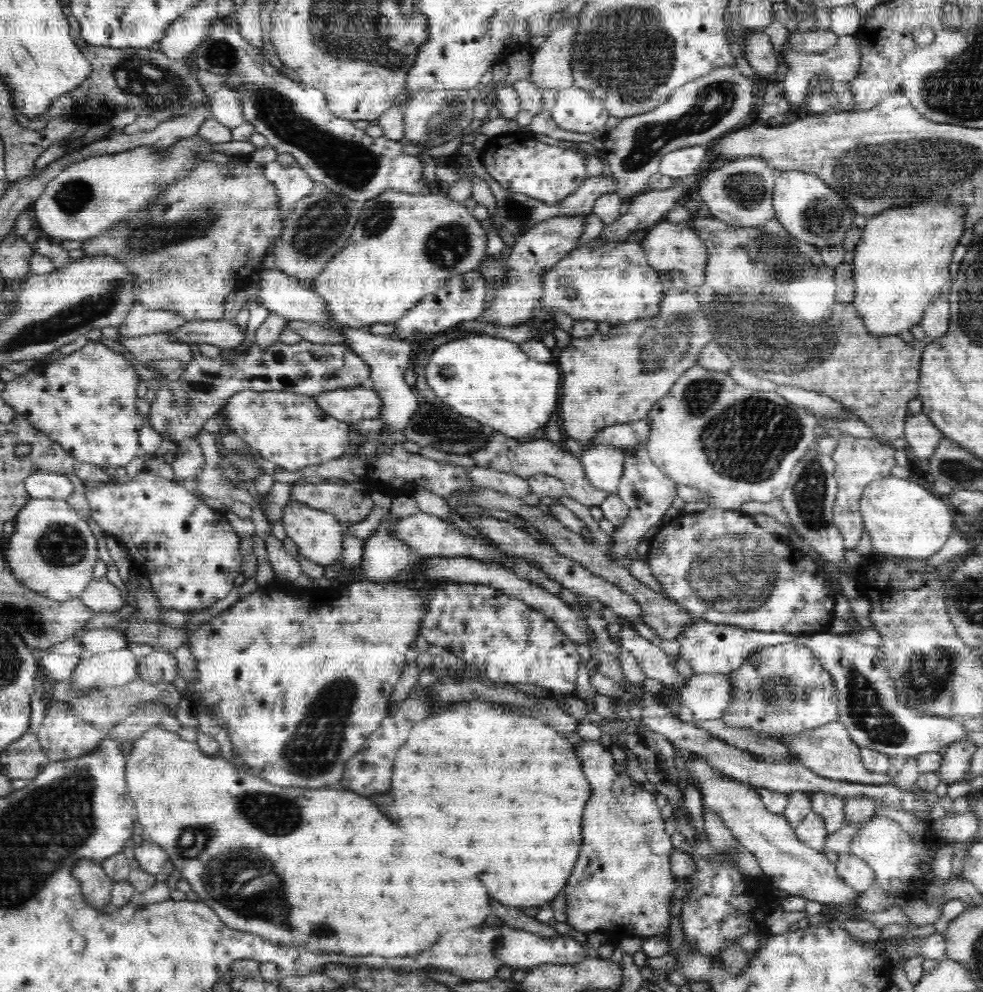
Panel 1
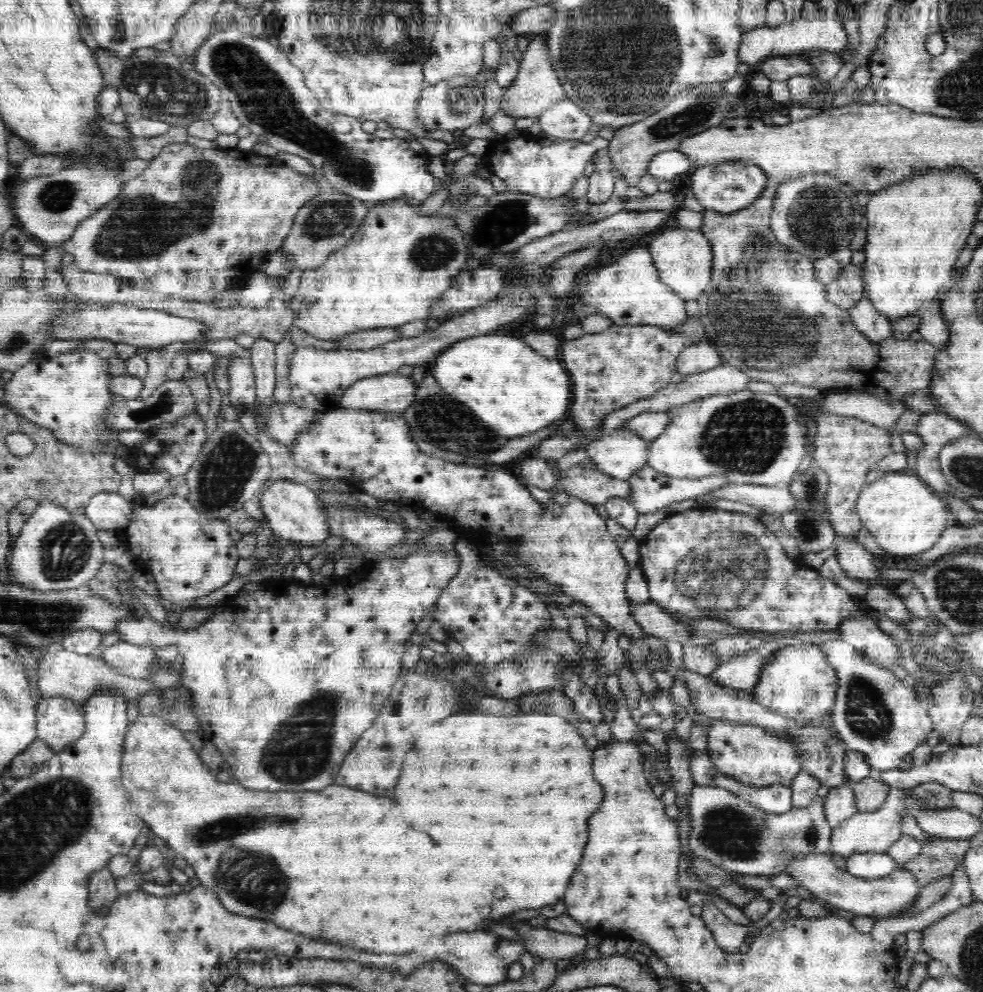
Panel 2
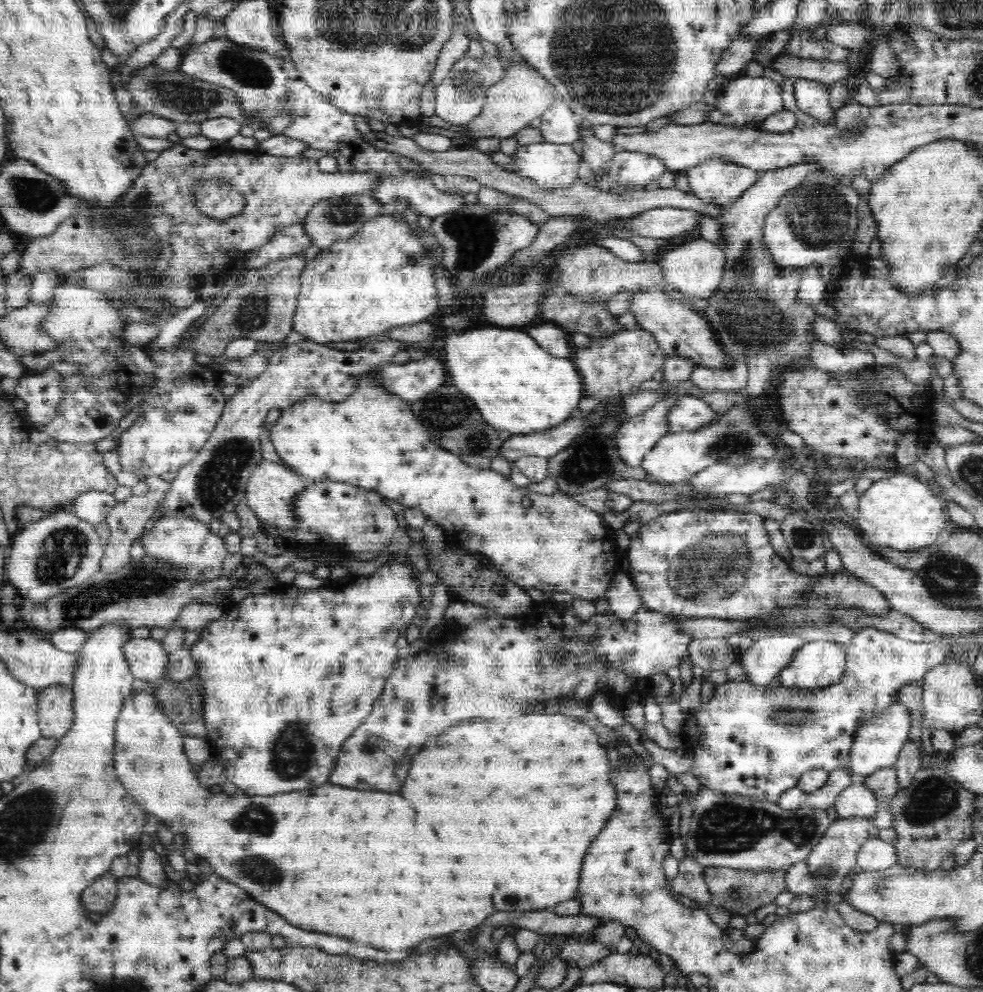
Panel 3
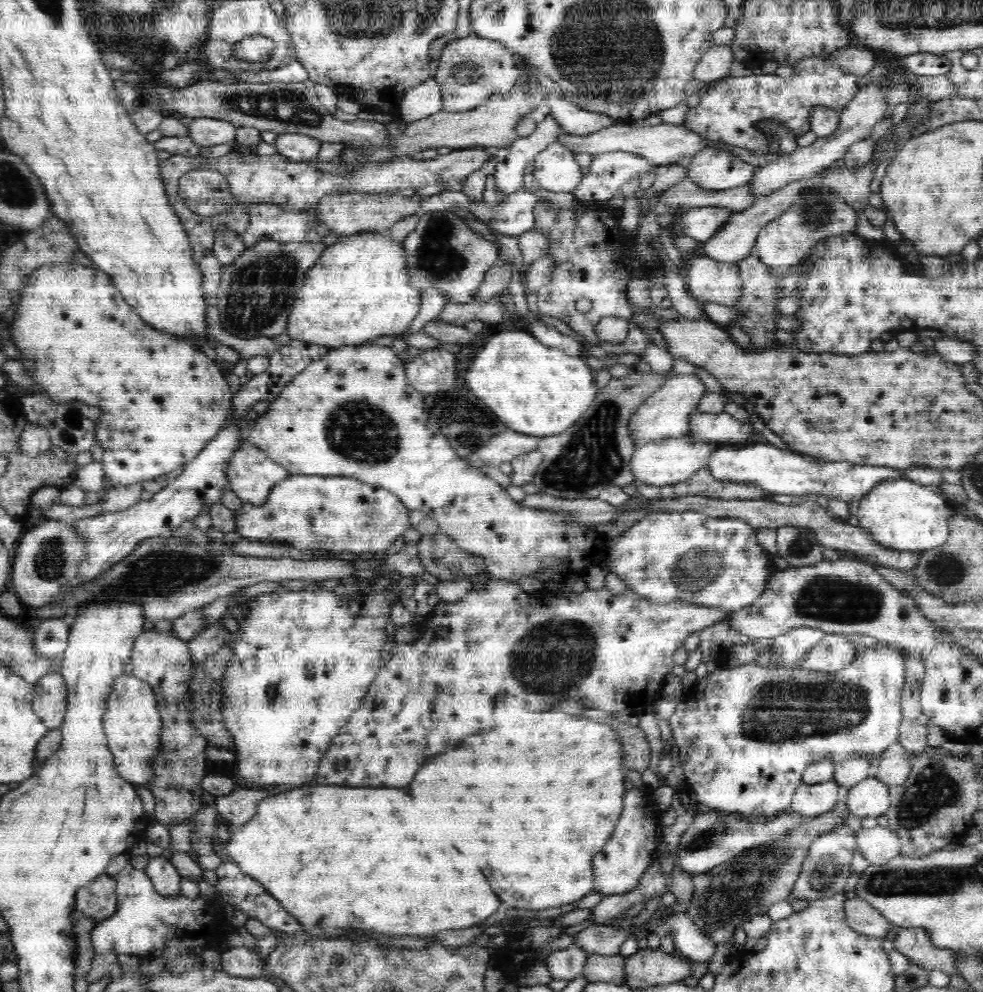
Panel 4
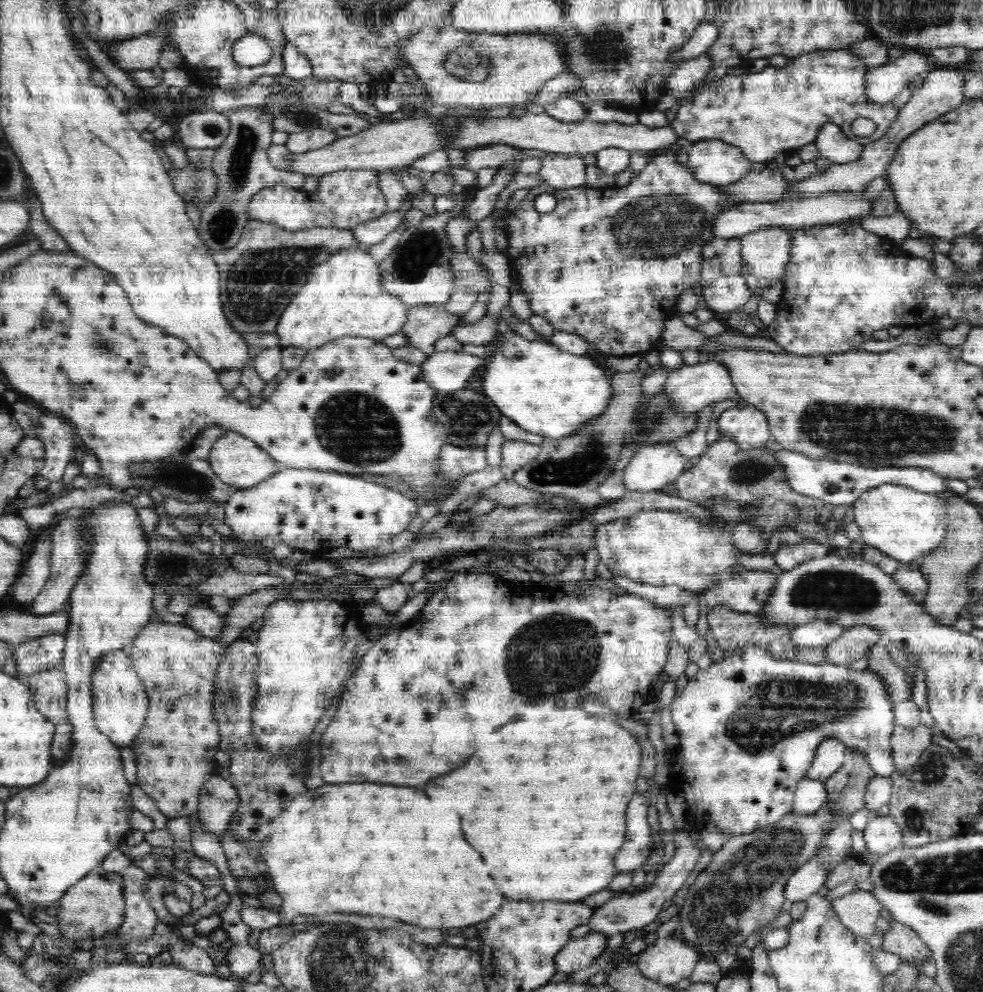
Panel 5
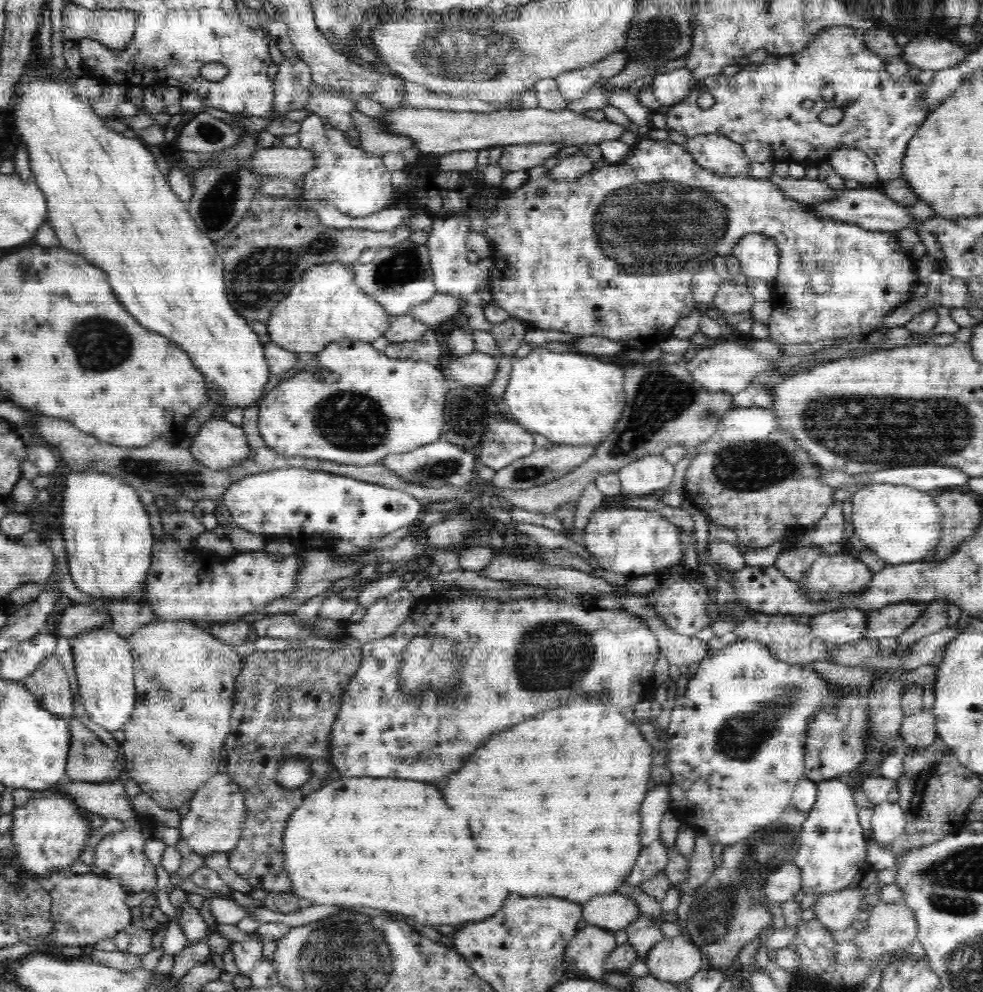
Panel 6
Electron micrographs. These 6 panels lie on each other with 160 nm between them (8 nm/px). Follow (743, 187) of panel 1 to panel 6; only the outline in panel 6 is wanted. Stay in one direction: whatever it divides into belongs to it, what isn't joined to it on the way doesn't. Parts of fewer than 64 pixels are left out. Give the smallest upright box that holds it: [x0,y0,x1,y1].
[687,134,751,176]

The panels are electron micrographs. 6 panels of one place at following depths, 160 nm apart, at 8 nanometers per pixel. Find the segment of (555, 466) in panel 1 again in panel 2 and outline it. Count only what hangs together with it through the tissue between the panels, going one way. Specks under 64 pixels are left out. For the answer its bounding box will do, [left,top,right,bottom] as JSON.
[556,465,631,506]

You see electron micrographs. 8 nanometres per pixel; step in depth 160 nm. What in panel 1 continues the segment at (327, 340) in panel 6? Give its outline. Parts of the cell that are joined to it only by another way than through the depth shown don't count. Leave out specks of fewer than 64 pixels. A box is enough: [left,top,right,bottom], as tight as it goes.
[310,189,487,329]

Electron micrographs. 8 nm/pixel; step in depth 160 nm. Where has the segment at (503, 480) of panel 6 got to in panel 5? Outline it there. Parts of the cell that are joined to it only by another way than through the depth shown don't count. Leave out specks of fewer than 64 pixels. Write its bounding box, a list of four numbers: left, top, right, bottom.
[512,373,643,507]

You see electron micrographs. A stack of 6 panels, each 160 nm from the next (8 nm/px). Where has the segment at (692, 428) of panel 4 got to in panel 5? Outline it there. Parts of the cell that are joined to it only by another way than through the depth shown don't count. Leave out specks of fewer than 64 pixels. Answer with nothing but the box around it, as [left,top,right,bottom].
[718,406,772,450]

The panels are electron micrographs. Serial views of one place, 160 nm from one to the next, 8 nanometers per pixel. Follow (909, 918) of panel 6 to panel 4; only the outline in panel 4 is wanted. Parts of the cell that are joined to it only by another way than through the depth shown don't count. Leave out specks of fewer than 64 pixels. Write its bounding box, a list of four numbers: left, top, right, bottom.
[894,928,956,975]

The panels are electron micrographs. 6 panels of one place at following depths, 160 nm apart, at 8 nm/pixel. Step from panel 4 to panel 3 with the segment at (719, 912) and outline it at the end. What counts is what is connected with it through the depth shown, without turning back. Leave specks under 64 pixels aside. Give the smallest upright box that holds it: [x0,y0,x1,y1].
[702,867,787,916]

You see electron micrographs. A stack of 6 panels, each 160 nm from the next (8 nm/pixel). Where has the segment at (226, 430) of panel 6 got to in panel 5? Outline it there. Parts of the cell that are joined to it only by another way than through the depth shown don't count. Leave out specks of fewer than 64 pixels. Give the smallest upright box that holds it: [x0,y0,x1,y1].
[209,430,281,489]

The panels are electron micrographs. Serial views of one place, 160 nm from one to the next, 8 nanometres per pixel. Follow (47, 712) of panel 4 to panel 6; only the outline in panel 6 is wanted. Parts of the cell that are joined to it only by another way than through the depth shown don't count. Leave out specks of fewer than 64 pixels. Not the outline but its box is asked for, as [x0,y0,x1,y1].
[24,655,73,720]

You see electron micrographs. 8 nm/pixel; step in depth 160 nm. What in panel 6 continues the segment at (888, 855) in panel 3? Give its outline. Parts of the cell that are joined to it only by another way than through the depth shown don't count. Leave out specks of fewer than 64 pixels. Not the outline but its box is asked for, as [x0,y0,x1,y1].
[871,801,905,844]

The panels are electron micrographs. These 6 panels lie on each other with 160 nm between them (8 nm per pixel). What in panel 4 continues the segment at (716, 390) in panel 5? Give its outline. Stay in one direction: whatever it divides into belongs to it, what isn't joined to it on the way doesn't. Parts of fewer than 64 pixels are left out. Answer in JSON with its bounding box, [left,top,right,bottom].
[629,374,706,446]

